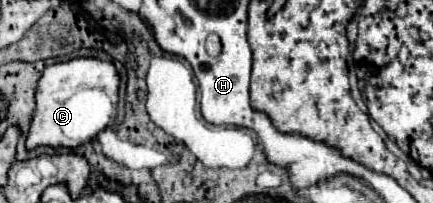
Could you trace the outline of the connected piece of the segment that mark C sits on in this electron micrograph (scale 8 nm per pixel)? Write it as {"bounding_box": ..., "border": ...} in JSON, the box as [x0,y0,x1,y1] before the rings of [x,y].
{"bounding_box":[26,57,120,149],"border":[[[78,57],[44,69],[36,89],[36,111],[26,139],[28,149],[38,145],[76,149],[104,131],[116,117],[120,73],[112,61]]]}

